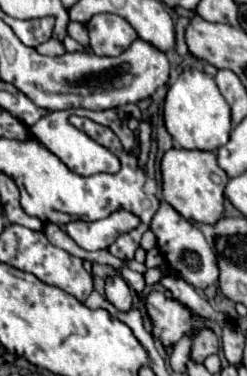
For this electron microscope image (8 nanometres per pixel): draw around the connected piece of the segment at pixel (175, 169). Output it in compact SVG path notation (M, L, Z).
M170 149L162 157L162 193L164 199L184 217L204 225L216 225L224 215L224 189L228 175L218 167L216 155L210 151Z

